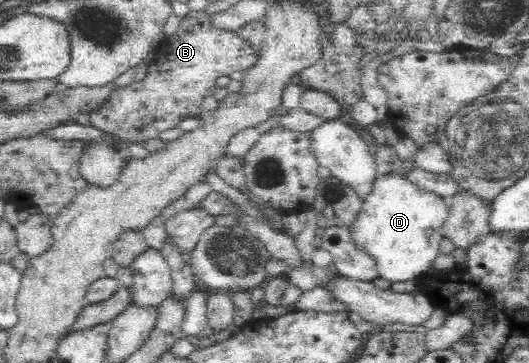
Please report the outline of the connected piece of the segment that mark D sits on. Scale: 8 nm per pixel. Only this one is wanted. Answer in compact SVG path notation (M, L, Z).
M401 175L379 176L355 219L345 229L354 248L369 256L377 266L377 277L395 282L424 282L427 271L440 253L441 230L449 217L448 200L437 194L418 190Z

